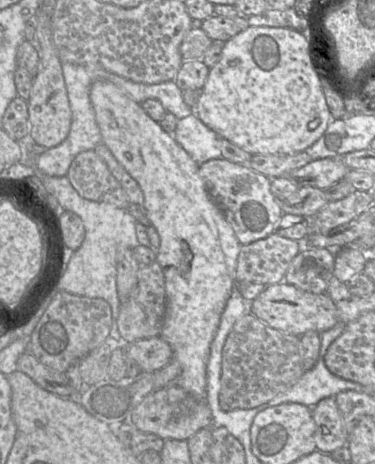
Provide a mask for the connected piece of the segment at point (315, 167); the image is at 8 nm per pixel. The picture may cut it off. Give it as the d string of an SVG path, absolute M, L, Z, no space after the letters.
M340 157L313 160L307 165L291 172L289 176L299 187L310 186L326 190L344 179L349 169Z

